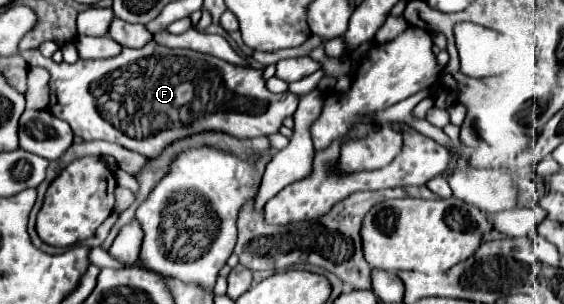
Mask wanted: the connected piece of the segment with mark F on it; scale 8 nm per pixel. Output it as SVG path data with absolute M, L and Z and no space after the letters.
M150 41L146 43L144 47L140 49L124 49L120 55L116 57L110 57L110 59L98 59L98 61L76 61L76 63L54 63L52 59L46 59L42 57L42 53L38 49L30 49L30 51L22 51L20 53L28 65L38 65L38 67L44 67L50 71L50 105L48 109L58 117L58 119L64 119L70 127L72 127L72 133L82 137L84 141L92 141L92 139L102 139L102 141L110 141L110 143L118 143L130 151L136 151L148 159L156 157L162 153L162 149L172 143L174 139L180 139L180 137L186 137L190 133L196 133L196 131L204 131L204 129L218 129L218 131L226 131L234 137L260 137L260 135L272 135L272 133L278 133L282 121L290 115L294 115L296 107L298 107L298 101L300 97L294 95L292 91L286 91L286 93L272 93L266 89L266 81L262 79L262 71L260 69L252 69L252 67L240 67L240 65L232 65L228 61L222 61L214 55L208 55L208 53L200 53L200 51L194 51L194 49L170 49L170 47L164 47L164 45L158 45L156 41Z

